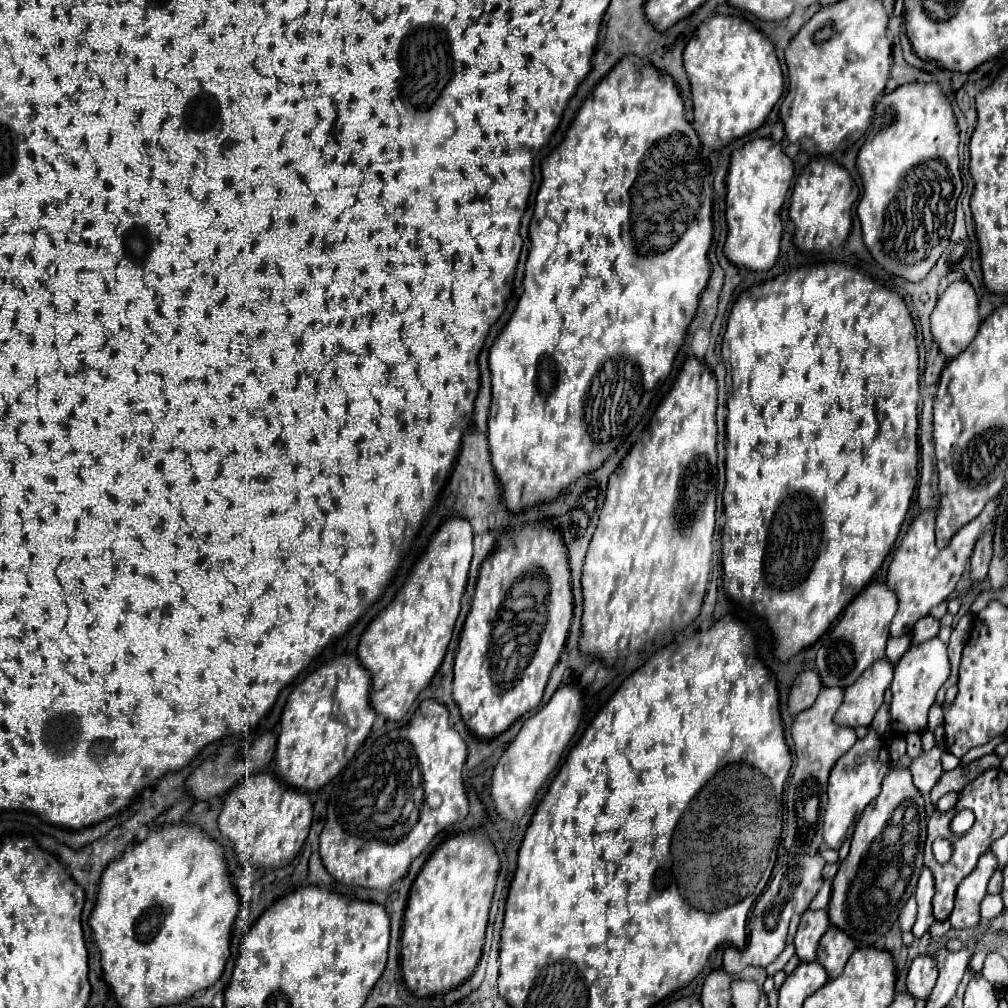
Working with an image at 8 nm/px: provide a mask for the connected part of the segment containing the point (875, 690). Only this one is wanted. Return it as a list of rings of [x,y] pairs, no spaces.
[[[879,660],[851,688],[845,690],[845,698],[835,714],[835,724],[839,726],[869,726],[875,712],[883,704],[883,694],[893,680],[893,664],[889,660]]]

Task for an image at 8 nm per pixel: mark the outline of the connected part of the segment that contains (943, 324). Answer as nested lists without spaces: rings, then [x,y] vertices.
[[[967,280],[961,282],[953,282],[943,296],[939,298],[933,314],[931,314],[931,332],[933,332],[933,340],[939,346],[939,352],[945,354],[947,358],[955,358],[959,352],[963,352],[971,340],[975,338],[977,330],[979,330],[979,302],[977,302],[977,294],[973,290],[973,286]]]

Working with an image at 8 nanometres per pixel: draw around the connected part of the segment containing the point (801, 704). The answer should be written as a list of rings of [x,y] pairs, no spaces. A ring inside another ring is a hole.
[[[815,670],[801,672],[795,678],[793,686],[791,686],[789,714],[795,716],[795,714],[807,710],[815,702],[815,698],[817,698],[817,694],[819,694],[821,688],[823,688],[823,684],[821,684],[821,678],[819,678],[819,674]]]

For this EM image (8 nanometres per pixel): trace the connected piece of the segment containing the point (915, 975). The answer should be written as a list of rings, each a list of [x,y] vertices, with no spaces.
[[[917,956],[907,976],[907,992],[915,1000],[927,1000],[931,996],[935,980],[937,980],[935,960],[931,956]]]

